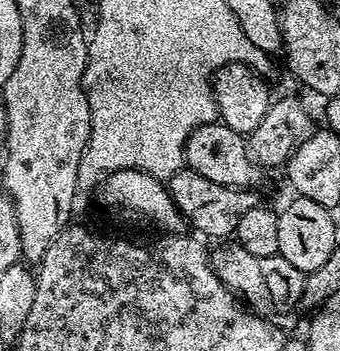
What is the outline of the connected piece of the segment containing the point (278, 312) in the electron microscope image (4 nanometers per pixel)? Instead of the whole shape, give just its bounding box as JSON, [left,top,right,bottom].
[209,244,304,332]

